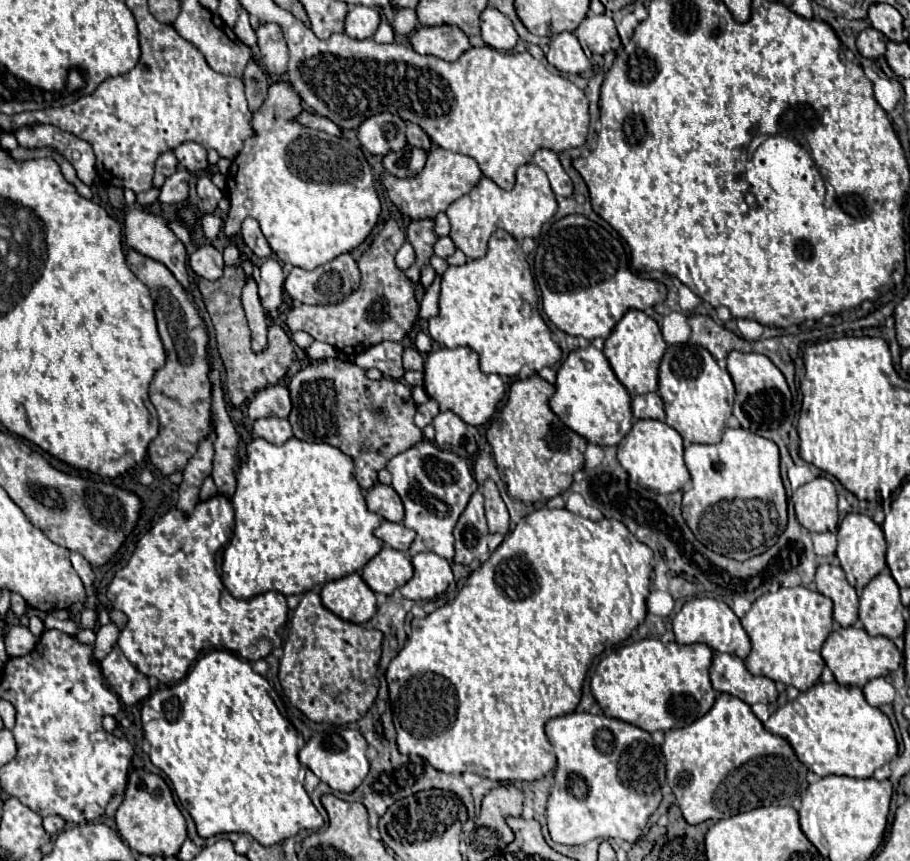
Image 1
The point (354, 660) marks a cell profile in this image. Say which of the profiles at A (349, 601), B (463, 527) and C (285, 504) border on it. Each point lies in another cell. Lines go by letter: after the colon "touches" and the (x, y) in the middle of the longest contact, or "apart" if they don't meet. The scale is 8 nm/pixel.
A: touches (335, 614)
B: apart
C: touches (308, 590)

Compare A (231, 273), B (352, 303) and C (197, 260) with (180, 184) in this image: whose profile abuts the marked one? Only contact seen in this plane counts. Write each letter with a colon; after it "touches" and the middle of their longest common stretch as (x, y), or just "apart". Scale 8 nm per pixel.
A: apart
B: apart
C: apart

